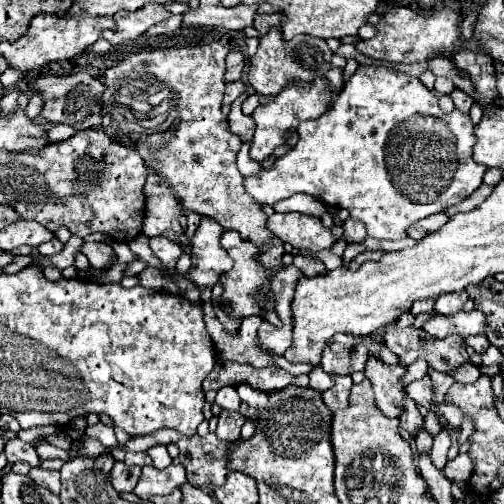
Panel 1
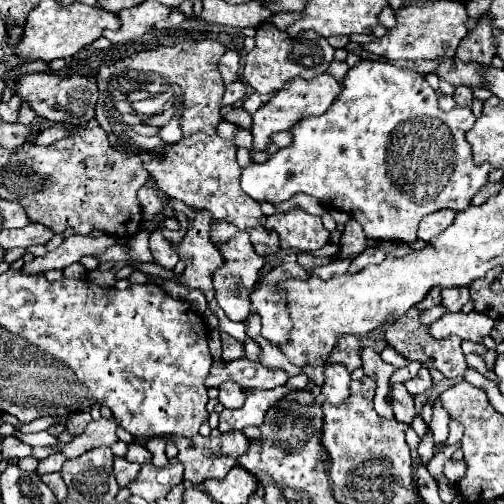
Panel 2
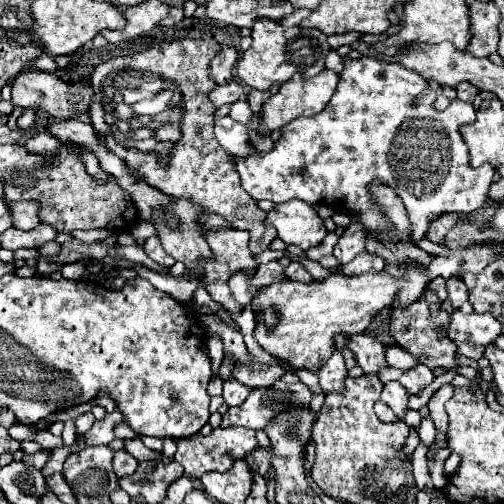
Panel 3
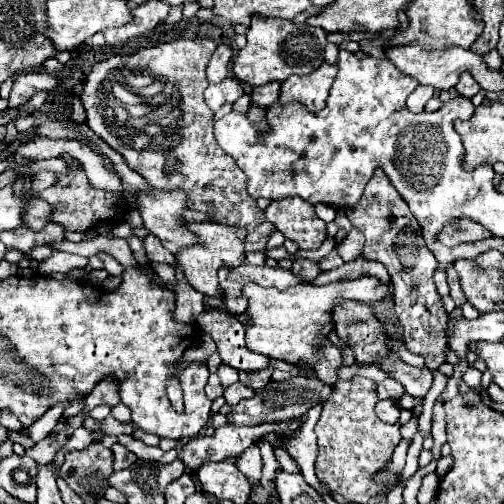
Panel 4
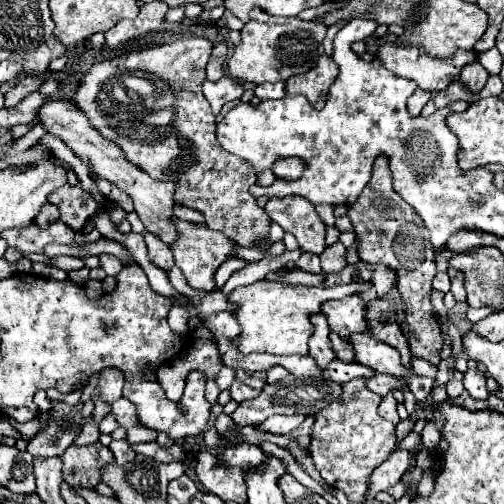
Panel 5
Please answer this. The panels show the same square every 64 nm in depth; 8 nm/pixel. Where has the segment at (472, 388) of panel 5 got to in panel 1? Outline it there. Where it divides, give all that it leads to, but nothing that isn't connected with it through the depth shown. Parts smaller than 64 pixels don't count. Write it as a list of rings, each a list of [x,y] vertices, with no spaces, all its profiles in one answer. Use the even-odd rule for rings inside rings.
[[[410,312],[402,314],[394,324],[386,326],[384,330],[384,344],[400,358],[402,364],[412,364],[416,358],[424,358],[428,362],[430,368],[438,370],[438,372],[452,372],[456,368],[460,368],[466,358],[462,354],[462,338],[460,336],[448,336],[444,340],[436,340],[432,336],[428,336],[428,332],[424,332],[424,328],[416,328],[414,326],[414,316]]]

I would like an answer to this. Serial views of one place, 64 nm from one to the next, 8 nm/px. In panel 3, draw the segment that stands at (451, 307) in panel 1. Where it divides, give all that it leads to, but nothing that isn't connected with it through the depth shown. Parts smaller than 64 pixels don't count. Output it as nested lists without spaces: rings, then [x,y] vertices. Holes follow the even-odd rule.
[[[446,280],[446,286],[448,286],[448,294],[450,294],[448,298],[450,298],[452,306],[460,308],[466,302],[466,298],[468,298],[464,282],[462,280]]]

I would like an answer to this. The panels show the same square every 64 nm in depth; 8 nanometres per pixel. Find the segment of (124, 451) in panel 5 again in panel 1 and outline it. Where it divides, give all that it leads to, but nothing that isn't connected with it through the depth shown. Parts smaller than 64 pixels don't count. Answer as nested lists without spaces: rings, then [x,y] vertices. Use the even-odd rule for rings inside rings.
[[[116,462],[112,468],[112,486],[116,492],[132,492],[140,478],[140,470],[140,466],[126,466],[124,462]]]

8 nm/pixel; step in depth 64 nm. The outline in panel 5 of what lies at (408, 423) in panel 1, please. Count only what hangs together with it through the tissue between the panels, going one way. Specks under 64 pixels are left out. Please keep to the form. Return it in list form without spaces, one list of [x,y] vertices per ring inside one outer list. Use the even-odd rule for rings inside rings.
[[[374,370],[374,374],[372,374],[370,378],[366,378],[366,384],[368,384],[368,388],[370,388],[372,392],[376,392],[376,394],[380,394],[380,396],[390,394],[392,388],[402,388],[402,390],[406,390],[404,384],[398,382],[394,376],[388,376],[388,374],[376,372],[376,370]]]

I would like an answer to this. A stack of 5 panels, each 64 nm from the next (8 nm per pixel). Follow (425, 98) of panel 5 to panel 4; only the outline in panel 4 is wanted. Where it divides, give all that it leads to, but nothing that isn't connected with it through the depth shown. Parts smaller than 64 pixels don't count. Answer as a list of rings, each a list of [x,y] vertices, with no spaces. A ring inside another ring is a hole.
[[[419,85],[416,90],[407,98],[407,107],[413,113],[420,113],[424,110],[426,103],[430,100],[435,93],[432,86]]]

